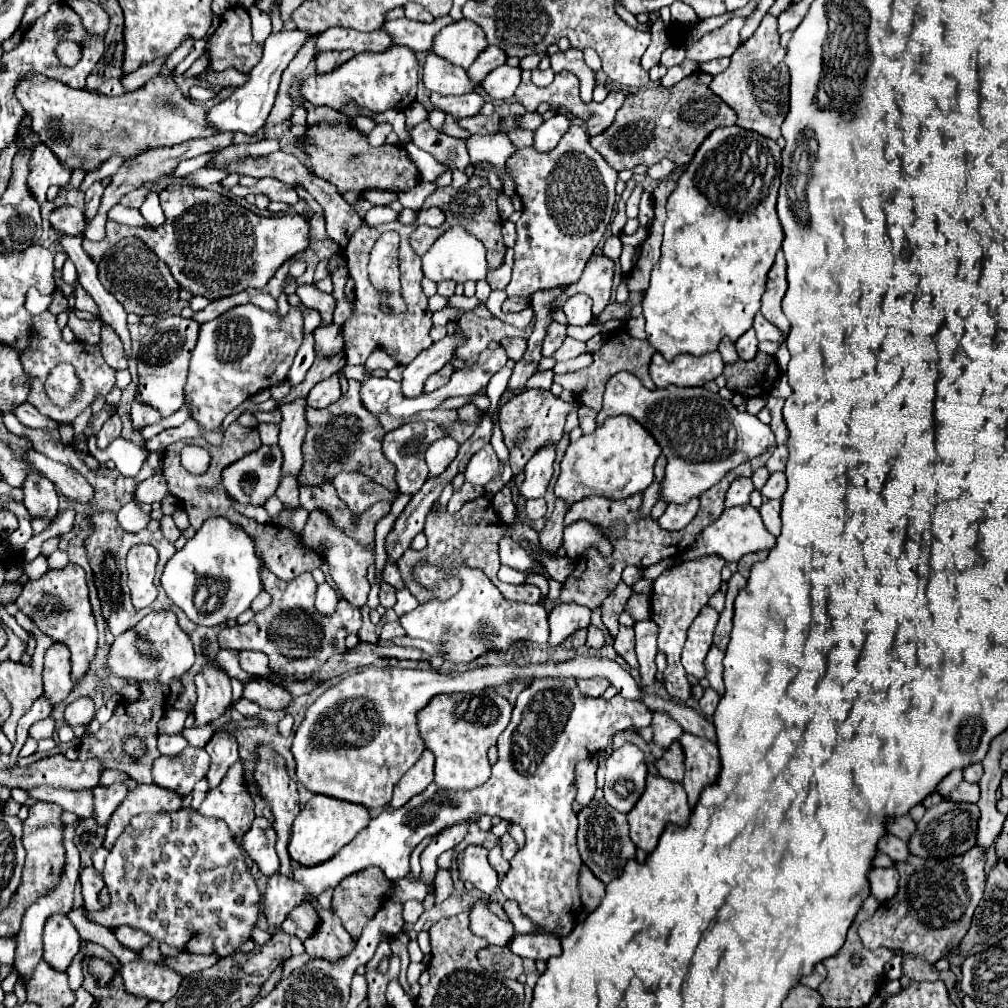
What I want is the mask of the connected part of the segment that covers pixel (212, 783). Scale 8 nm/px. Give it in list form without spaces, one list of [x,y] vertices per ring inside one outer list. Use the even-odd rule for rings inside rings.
[[[225,731],[215,733],[213,739],[205,745],[205,751],[211,757],[211,765],[209,765],[209,771],[205,775],[205,779],[209,783],[209,791],[211,791],[213,787],[217,787],[221,783],[227,769],[239,759],[237,741],[231,733],[225,733]]]

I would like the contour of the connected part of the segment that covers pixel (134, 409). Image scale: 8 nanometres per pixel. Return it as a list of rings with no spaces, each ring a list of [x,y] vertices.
[[[135,401],[135,403],[131,404],[130,418],[133,428],[140,431],[143,427],[147,427],[147,425],[159,421],[161,415],[159,415],[155,409],[151,409],[151,407],[147,407],[147,405]]]

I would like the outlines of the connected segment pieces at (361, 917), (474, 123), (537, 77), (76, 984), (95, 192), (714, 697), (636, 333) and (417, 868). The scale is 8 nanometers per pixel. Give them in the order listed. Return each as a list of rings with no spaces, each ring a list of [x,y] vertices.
[[[369,867],[357,875],[349,875],[333,891],[333,911],[343,921],[345,931],[357,939],[369,919],[385,903],[393,881],[381,875],[381,869]]]
[[[497,113],[491,115],[475,115],[475,117],[467,117],[467,119],[459,119],[457,121],[463,129],[467,129],[469,133],[479,133],[479,135],[493,135],[499,133],[501,129],[501,121]]]
[[[539,68],[532,71],[532,82],[538,87],[545,87],[552,83],[555,73],[551,68],[540,70]]]
[[[81,951],[75,959],[73,959],[73,963],[69,965],[69,969],[67,969],[67,975],[69,975],[69,987],[73,989],[73,991],[77,991],[79,987],[81,987],[81,983],[83,983],[83,967],[81,967],[81,963],[85,961],[85,953]]]
[[[93,183],[87,189],[87,193],[85,193],[85,217],[87,217],[87,221],[97,215],[97,209],[99,209],[99,203],[101,203],[101,195],[103,195],[103,185],[101,183]]]
[[[709,687],[709,689],[705,689],[705,695],[703,695],[703,699],[699,701],[699,705],[701,705],[701,713],[705,715],[705,717],[713,717],[713,713],[715,713],[715,709],[717,709],[717,703],[719,703],[719,695]]]
[[[643,316],[631,319],[627,325],[626,330],[634,338],[644,340],[646,339],[645,333],[645,319]]]
[[[429,837],[429,839],[425,839],[425,841],[423,841],[415,851],[413,851],[413,855],[411,855],[411,873],[413,873],[413,877],[415,877],[415,879],[419,879],[419,875],[421,875],[421,865],[419,865],[419,861],[417,861],[417,859],[419,859],[421,851],[425,849],[425,843],[429,843],[429,841],[431,841],[431,837]]]

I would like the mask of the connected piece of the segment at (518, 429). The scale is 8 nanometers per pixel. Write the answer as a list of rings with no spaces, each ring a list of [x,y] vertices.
[[[525,391],[517,397],[511,397],[509,403],[503,405],[499,411],[499,425],[503,431],[503,443],[509,449],[509,467],[513,475],[519,475],[525,467],[525,463],[549,443],[559,443],[563,437],[565,417],[571,409],[577,409],[575,403],[565,403],[559,397],[555,397],[551,391]]]

